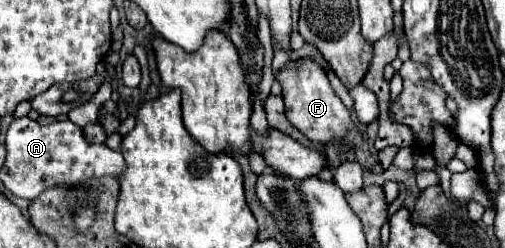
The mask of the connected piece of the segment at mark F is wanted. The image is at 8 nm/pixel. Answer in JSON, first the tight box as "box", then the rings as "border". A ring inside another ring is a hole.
{"box":[277,59,361,147],"border":[[[299,59],[295,63],[287,63],[285,67],[279,69],[277,81],[281,83],[281,89],[283,89],[281,95],[283,95],[283,101],[285,101],[285,115],[287,115],[287,119],[301,133],[305,133],[311,141],[317,141],[317,143],[325,145],[331,139],[347,137],[351,147],[361,145],[361,137],[359,135],[349,135],[355,129],[353,123],[351,123],[349,109],[341,103],[337,93],[331,89],[327,73],[325,73],[325,69],[317,61],[313,61],[313,59]]]}

